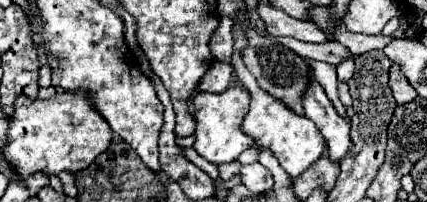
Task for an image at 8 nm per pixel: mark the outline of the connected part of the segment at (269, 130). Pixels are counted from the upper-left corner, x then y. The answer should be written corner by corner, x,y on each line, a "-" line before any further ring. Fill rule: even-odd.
240,16
240,26
236,26
236,30
232,32
234,36
234,56
232,56
232,66
238,80
242,82
242,86
252,92
252,104
250,104
250,112
246,114
244,122
242,122
242,132
246,132
248,136
254,138
256,150
270,150
276,160
280,162
280,166
288,172
290,178
296,178
298,174
302,174
312,162
318,160
318,156
324,150
324,142
322,142
322,134
318,132
318,128
314,128
314,122
306,120
306,116
298,116
294,112
290,112
290,108
286,108
284,104
278,104
278,100
270,100
270,96
266,96
264,92
260,92
254,76
246,70
246,66
242,64
240,58
240,48
246,46
246,36
242,32
244,28
244,16

